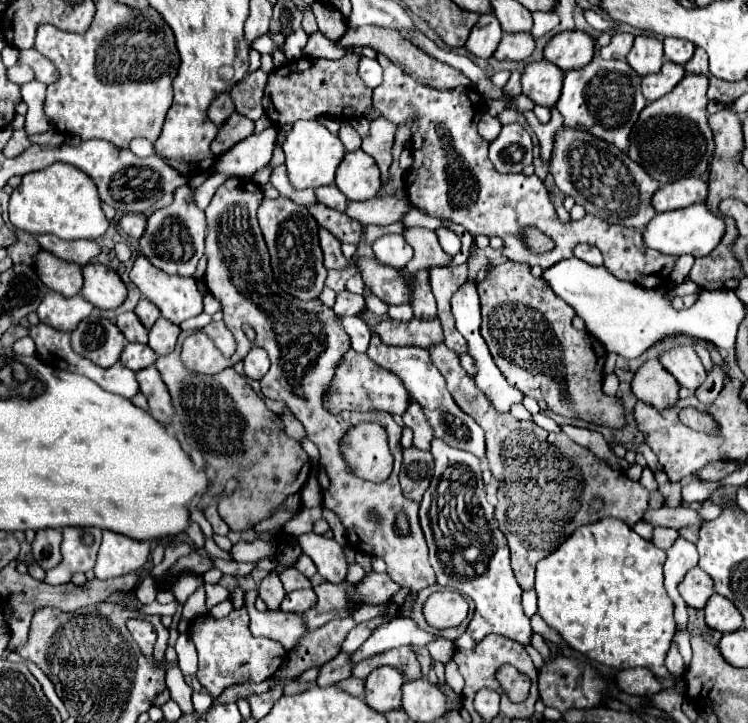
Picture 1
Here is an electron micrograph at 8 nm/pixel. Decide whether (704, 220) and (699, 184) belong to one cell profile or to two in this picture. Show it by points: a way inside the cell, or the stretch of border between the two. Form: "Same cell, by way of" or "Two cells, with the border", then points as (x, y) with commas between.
Two cells, with the border (656, 213), (664, 213), (667, 211), (674, 211), (677, 209), (686, 209), (687, 207), (689, 207), (689, 205), (700, 202), (706, 202)

